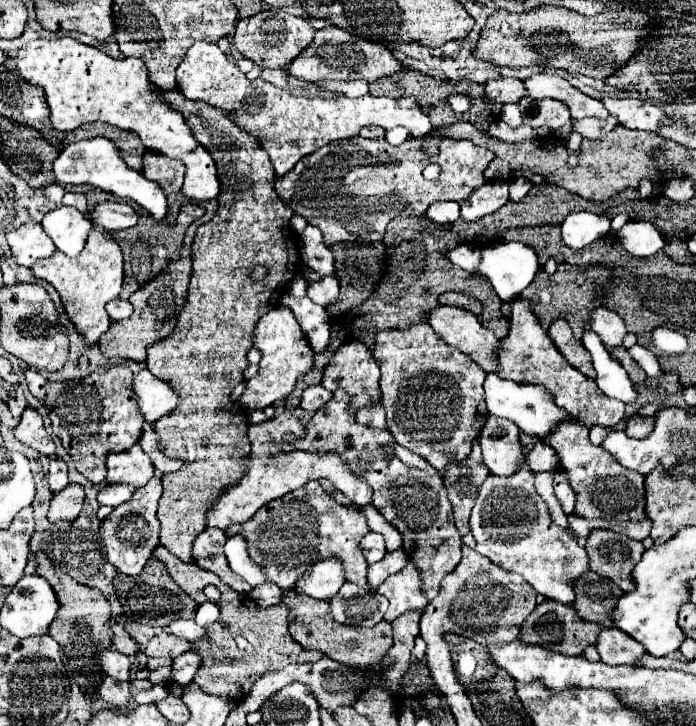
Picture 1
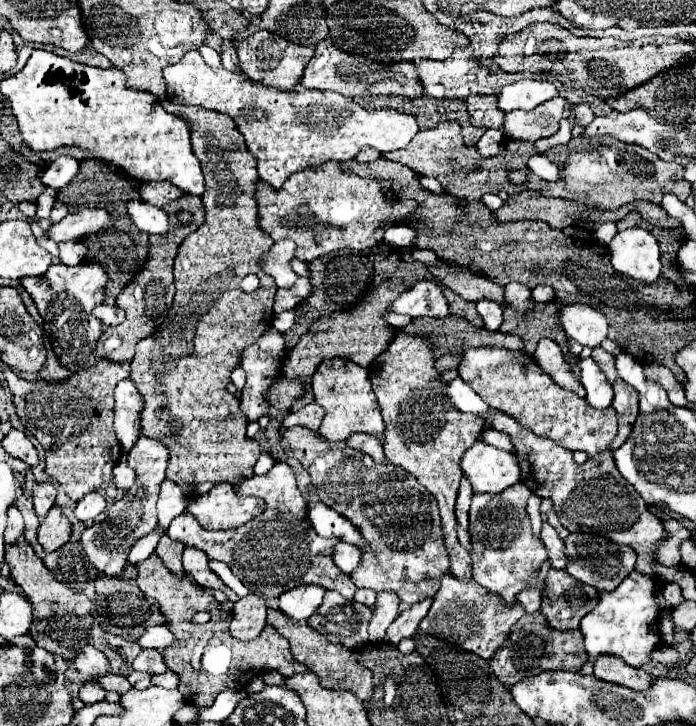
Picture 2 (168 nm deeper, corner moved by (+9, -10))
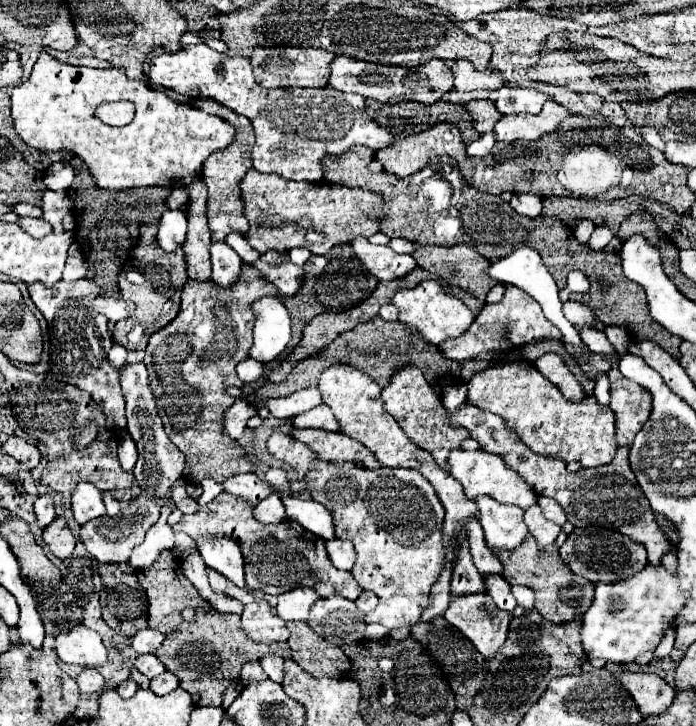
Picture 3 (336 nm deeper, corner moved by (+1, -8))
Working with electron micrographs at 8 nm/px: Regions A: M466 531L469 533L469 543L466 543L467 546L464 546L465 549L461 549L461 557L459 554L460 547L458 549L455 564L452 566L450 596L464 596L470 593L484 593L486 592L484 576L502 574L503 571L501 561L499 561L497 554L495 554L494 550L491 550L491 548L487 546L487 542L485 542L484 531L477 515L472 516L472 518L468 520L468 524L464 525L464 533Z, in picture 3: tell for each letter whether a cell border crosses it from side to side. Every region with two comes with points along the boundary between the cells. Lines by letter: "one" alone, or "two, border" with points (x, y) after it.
A: two, border (466, 546), (469, 548), (472, 563), (483, 576)

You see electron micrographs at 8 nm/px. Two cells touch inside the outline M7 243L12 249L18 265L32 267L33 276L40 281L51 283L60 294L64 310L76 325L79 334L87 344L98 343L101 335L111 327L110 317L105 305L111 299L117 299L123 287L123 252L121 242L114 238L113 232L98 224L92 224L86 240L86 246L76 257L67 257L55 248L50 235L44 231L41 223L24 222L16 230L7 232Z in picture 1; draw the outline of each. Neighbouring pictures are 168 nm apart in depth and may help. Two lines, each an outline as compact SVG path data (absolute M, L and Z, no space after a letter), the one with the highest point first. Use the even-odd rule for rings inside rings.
M24 222L16 230L7 232L7 243L18 265L32 267L38 259L54 254L55 245L41 223Z
M92 224L86 246L76 257L67 257L55 248L50 257L38 259L31 268L33 276L40 281L51 283L60 294L64 310L76 325L79 334L87 344L98 343L101 335L111 327L110 317L105 305L117 299L123 287L123 252L121 242L114 238L113 232L98 224Z

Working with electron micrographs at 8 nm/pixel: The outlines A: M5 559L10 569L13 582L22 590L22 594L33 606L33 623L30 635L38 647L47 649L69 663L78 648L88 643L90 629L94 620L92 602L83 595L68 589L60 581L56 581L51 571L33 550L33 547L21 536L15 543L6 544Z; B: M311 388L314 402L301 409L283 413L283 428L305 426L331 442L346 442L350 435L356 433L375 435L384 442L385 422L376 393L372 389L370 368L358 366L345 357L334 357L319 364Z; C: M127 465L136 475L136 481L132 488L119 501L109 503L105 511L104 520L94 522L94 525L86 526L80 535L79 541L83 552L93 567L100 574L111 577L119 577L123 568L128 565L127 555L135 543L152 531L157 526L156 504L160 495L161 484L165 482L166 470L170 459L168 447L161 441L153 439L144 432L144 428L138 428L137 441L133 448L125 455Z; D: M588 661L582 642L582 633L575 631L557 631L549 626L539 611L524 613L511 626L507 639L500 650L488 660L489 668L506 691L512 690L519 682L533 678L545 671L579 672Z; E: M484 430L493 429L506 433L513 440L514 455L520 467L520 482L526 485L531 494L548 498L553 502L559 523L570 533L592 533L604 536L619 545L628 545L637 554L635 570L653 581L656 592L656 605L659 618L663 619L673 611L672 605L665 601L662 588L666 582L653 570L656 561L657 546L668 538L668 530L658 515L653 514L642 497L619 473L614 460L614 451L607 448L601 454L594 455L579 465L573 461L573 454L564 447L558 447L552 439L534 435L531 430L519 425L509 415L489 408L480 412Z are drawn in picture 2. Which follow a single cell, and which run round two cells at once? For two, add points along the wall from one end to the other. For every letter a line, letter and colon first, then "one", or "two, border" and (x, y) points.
A: one
B: two, border (313, 402), (316, 402), (324, 411), (317, 429), (318, 431)
C: one
D: one
E: one

